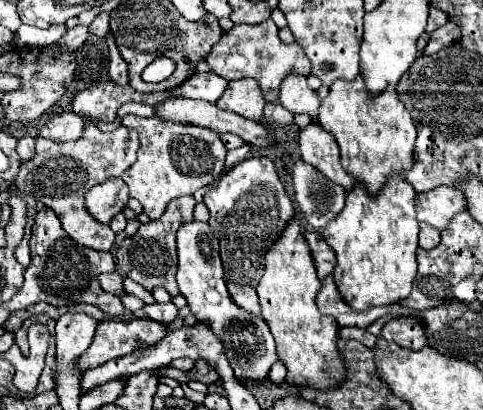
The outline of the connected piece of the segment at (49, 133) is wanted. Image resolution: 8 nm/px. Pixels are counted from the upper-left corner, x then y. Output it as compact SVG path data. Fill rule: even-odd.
M59 113L53 115L45 125L41 125L39 135L45 135L45 139L53 141L73 141L81 135L81 131L83 131L83 119L79 115Z

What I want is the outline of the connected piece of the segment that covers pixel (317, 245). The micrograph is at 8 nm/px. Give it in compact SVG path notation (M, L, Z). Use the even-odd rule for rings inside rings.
M307 231L305 241L307 241L309 249L311 249L311 257L315 261L315 269L317 269L319 279L325 279L325 275L329 275L333 271L333 267L335 267L335 253L329 251L323 237L319 233L315 233L315 231Z

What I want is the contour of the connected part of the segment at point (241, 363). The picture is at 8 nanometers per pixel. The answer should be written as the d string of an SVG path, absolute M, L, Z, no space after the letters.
M185 223L177 231L177 255L179 269L175 279L179 293L187 299L191 313L199 323L209 323L209 327L213 327L213 333L225 343L225 355L239 381L263 383L269 375L271 365L277 361L273 335L269 333L269 327L261 317L241 311L241 307L237 307L233 299L229 299L229 291L223 279L223 265L219 259L219 241L213 235L209 223Z

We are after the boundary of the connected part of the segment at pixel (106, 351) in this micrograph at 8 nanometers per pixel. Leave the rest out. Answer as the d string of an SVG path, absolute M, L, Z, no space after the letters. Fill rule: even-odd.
M105 319L97 325L91 347L81 357L81 369L93 369L109 359L133 353L139 347L153 345L167 335L161 323L149 319Z

